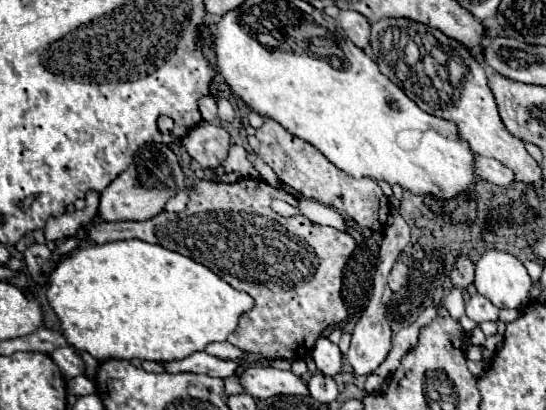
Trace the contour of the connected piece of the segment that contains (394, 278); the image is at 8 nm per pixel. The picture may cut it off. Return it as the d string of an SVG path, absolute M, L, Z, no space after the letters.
M396 261L390 275L388 275L388 285L392 291L398 291L408 279L408 267L402 261Z

